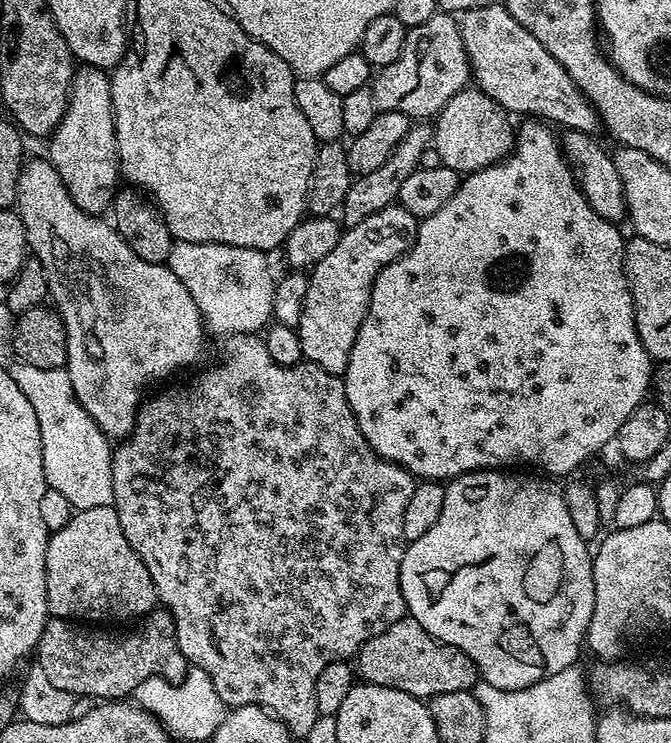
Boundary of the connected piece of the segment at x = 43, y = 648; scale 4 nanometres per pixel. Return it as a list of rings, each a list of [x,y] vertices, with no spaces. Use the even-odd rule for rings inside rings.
[[[160,606],[143,617],[135,626],[128,626],[125,632],[107,632],[104,626],[89,626],[84,622],[73,622],[59,618],[49,618],[42,630],[42,638],[36,644],[34,653],[38,665],[42,667],[51,685],[70,691],[76,698],[97,696],[100,702],[123,700],[131,697],[142,682],[151,676],[162,676],[173,682],[184,679],[190,667],[188,660],[176,641],[176,627],[167,608]]]

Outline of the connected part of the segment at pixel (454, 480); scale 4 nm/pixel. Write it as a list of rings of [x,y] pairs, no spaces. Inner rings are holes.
[[[485,470],[483,472],[467,472],[461,476],[453,476],[447,481],[444,493],[446,494],[446,502],[442,502],[442,515],[438,517],[438,522],[434,522],[434,526],[430,526],[430,530],[426,530],[426,534],[422,534],[422,538],[411,541],[404,549],[404,557],[402,558],[402,570],[400,571],[400,589],[404,595],[404,607],[407,615],[416,619],[421,626],[427,630],[434,638],[438,638],[443,644],[454,646],[458,650],[462,650],[462,654],[466,654],[466,658],[470,658],[474,662],[479,679],[490,686],[498,686],[498,690],[522,690],[526,686],[530,686],[534,682],[538,682],[542,678],[546,678],[550,674],[558,674],[562,670],[573,667],[577,663],[576,660],[580,656],[580,648],[585,647],[586,637],[588,635],[588,627],[590,626],[590,618],[594,614],[594,578],[592,577],[592,557],[593,553],[588,552],[589,541],[582,534],[578,534],[578,530],[574,530],[574,521],[570,519],[570,510],[566,510],[566,498],[564,497],[564,489],[559,483],[553,482],[548,478],[541,478],[536,474],[524,474],[528,476],[511,476],[508,470]]]

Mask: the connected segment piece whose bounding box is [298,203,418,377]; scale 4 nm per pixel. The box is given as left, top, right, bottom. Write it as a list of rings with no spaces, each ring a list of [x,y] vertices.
[[[399,203],[391,204],[378,210],[378,214],[370,214],[370,218],[351,225],[341,235],[338,246],[310,269],[298,329],[307,363],[317,364],[322,370],[343,377],[350,362],[350,350],[354,350],[354,338],[358,338],[358,330],[370,306],[374,282],[385,266],[411,248],[417,227],[417,217],[401,208]]]

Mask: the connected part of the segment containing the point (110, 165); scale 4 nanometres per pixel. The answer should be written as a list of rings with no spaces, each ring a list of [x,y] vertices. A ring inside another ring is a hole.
[[[87,66],[75,69],[72,88],[68,92],[68,109],[66,114],[62,114],[62,122],[58,122],[58,126],[52,131],[47,144],[46,159],[52,163],[54,170],[58,170],[58,178],[62,178],[70,198],[74,198],[76,205],[89,212],[91,216],[107,213],[111,209],[118,191],[116,183],[121,183],[122,177],[120,159],[116,153],[116,119],[112,105],[112,81],[105,69]]]

